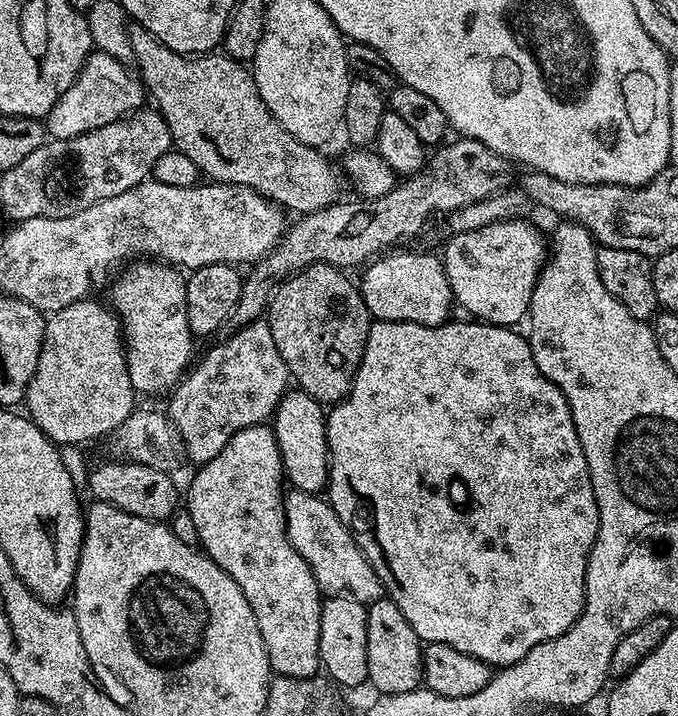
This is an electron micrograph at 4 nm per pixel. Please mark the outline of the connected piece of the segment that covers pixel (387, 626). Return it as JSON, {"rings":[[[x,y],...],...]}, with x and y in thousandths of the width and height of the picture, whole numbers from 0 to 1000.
{"rings":[[[562,835],[541,845],[540,869],[540,930],[543,955],[556,961],[556,968],[568,972],[599,969],[621,959],[625,948],[625,906],[611,874],[599,869],[599,858],[587,852],[583,838]]]}

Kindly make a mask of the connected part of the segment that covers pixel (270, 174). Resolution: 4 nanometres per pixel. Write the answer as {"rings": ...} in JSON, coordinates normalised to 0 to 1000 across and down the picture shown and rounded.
{"rings":[[[199,31],[189,35],[189,52],[192,70],[198,70],[199,94],[206,94],[205,110],[217,133],[230,138],[229,149],[248,173],[258,211],[274,215],[274,221],[280,221],[280,226],[286,226],[286,232],[292,232],[308,253],[375,263],[394,274],[403,285],[426,297],[437,296],[435,299],[475,293],[503,278],[503,236],[497,230],[494,235],[476,218],[478,212],[471,205],[447,201],[409,170],[392,142],[386,140],[370,99],[348,85],[353,82],[336,75],[277,77],[258,73],[251,70],[251,64],[227,53],[221,42]]]}

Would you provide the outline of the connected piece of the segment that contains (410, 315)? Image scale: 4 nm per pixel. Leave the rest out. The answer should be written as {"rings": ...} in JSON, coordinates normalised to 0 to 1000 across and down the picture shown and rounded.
{"rings":[[[578,349],[550,362],[535,376],[537,387],[528,391],[544,443],[555,447],[597,447],[622,455],[662,451],[670,420],[653,362],[647,356],[636,358],[631,352],[587,351]]]}

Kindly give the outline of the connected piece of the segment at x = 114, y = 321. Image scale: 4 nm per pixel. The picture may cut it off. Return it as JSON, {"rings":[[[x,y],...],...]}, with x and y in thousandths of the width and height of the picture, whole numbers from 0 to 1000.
{"rings":[[[125,416],[75,437],[65,448],[65,476],[56,500],[56,517],[41,535],[40,580],[80,620],[124,623],[128,615],[158,610],[171,602],[202,568],[204,549],[195,541],[189,521],[186,482],[180,468],[177,443],[158,423],[146,425]]]}

